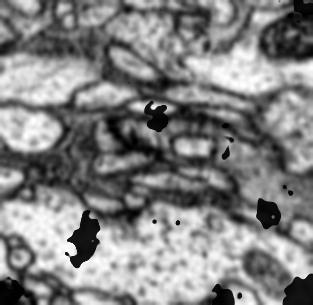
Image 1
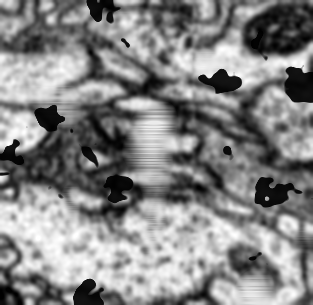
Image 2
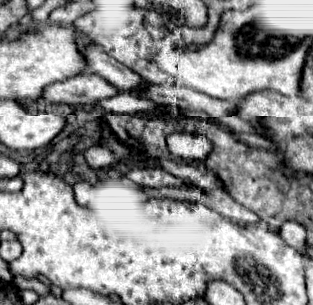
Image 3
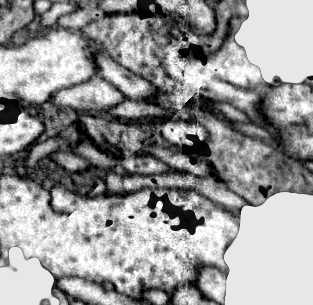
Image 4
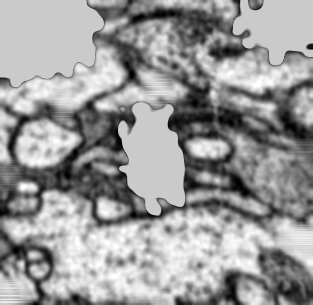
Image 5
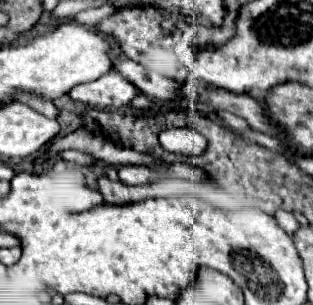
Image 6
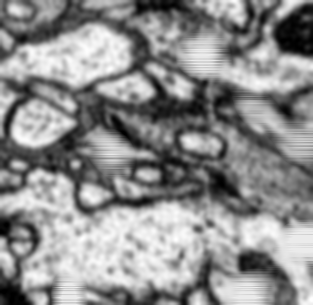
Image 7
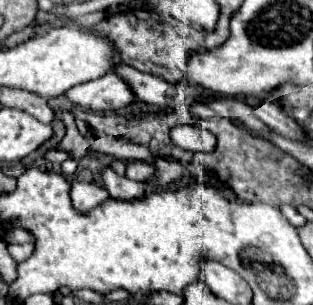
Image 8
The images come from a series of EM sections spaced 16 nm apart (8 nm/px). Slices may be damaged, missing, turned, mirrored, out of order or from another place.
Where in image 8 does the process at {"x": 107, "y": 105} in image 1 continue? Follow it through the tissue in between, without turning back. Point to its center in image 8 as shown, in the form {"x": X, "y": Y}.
{"x": 112, "y": 93}

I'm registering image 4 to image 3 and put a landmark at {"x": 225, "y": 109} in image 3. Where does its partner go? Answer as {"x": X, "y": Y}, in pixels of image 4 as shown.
{"x": 248, "y": 99}

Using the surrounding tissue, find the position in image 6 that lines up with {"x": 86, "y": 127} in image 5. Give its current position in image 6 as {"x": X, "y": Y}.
{"x": 61, "y": 115}

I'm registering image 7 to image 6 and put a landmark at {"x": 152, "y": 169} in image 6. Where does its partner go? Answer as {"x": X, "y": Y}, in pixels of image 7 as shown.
{"x": 168, "y": 169}

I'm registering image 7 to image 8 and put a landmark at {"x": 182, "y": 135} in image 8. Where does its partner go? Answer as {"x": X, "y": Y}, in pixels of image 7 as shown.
{"x": 190, "y": 139}

